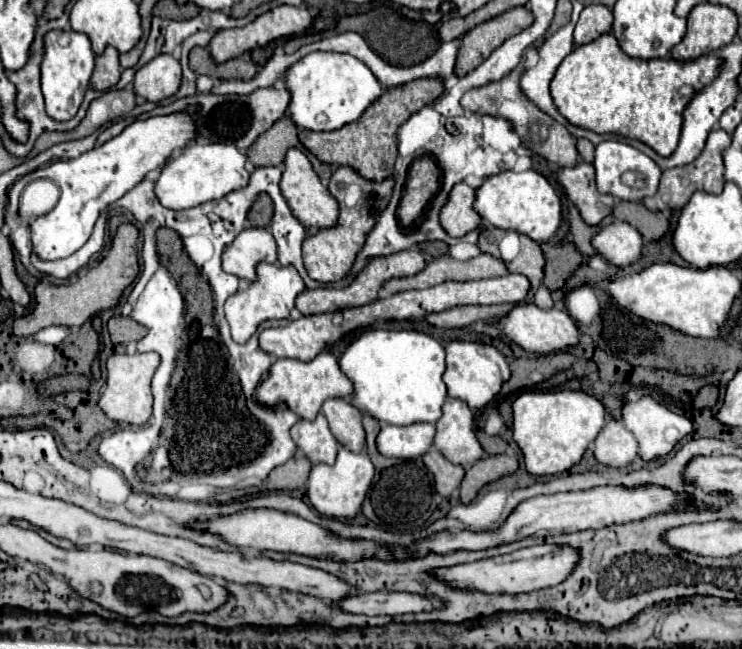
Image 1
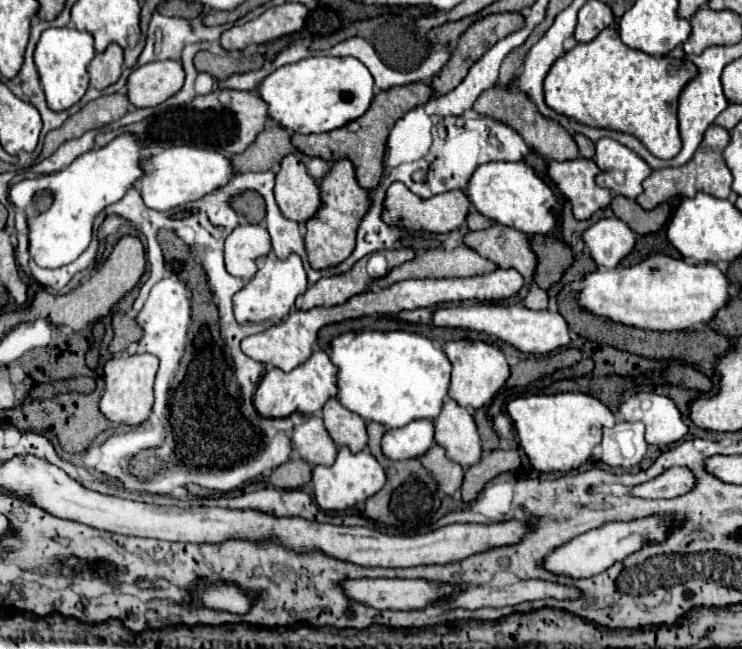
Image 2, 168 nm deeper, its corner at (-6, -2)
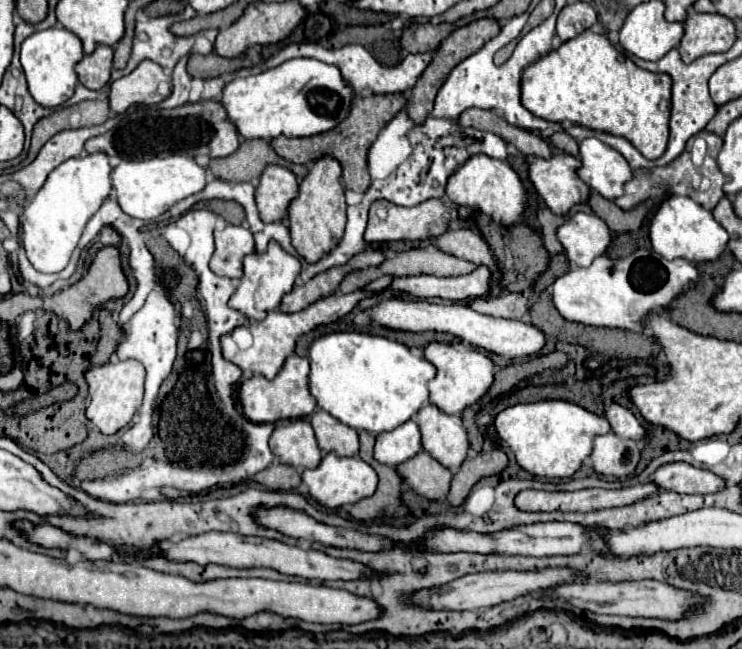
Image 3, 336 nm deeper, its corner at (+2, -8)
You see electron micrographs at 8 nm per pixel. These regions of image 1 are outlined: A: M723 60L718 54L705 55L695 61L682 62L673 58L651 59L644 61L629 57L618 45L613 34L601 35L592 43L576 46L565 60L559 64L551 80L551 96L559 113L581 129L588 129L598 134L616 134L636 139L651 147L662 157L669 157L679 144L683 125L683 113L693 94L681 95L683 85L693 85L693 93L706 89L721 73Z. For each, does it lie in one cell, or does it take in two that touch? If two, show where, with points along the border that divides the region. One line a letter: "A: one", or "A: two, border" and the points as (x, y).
A: one

